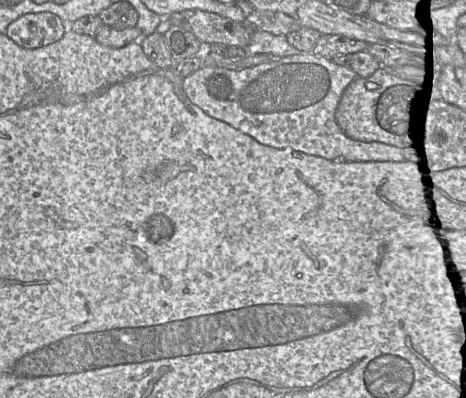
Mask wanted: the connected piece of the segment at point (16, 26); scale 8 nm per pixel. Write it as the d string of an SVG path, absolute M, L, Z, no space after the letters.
M51 12L28 13L10 23L5 35L23 48L36 49L60 40L67 29L67 22Z

